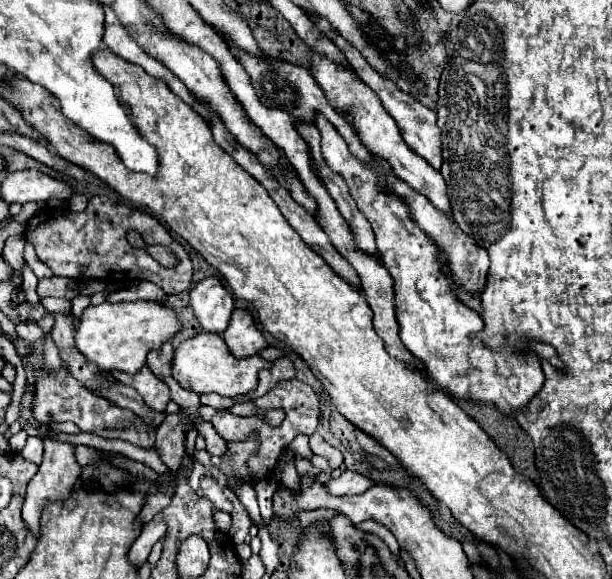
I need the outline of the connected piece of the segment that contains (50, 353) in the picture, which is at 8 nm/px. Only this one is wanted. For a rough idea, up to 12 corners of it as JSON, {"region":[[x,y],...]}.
{"region":[[46,335],[46,369],[64,367],[58,349],[50,335]]}

